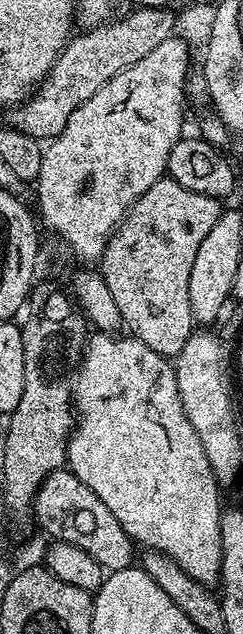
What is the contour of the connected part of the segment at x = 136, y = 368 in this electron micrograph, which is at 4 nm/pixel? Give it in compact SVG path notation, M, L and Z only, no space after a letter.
M96 331L88 339L87 346L83 350L83 359L80 360L79 367L73 373L73 408L77 413L77 423L72 431L71 441L67 443L66 467L77 479L85 482L85 486L89 486L89 490L93 490L93 494L97 494L97 498L101 498L101 502L105 502L105 506L109 506L113 518L117 518L117 522L121 522L121 530L125 530L125 534L129 534L129 538L136 545L142 546L144 544L142 546L144 549L160 552L173 558L173 562L177 562L177 566L181 566L181 570L185 570L185 574L189 574L189 578L193 578L197 582L208 586L218 585L223 565L221 522L219 521L224 513L224 509L219 508L221 486L215 480L213 470L209 466L209 458L205 458L205 446L201 446L201 438L197 438L197 430L193 430L193 426L187 420L185 410L181 406L172 361L168 357L159 356L153 350L149 350L149 346L145 346L145 342L135 339L130 334L119 335Z

